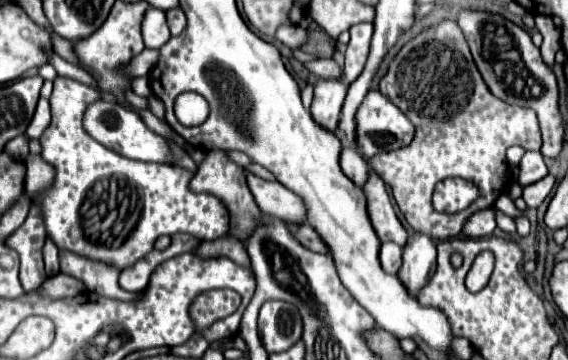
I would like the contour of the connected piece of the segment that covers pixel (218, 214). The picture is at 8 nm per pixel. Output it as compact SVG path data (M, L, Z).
M57 76L53 82L53 94L49 98L53 120L41 136L41 158L55 168L55 180L49 188L41 190L35 196L35 204L41 208L47 236L57 244L57 248L69 250L93 262L103 262L117 270L125 270L145 258L153 250L155 240L163 234L189 234L199 240L213 240L229 234L227 206L213 194L197 194L189 188L195 172L179 166L161 166L123 158L119 154L113 154L113 150L107 150L85 132L85 110L97 100L101 100L101 92L93 86L65 76Z

